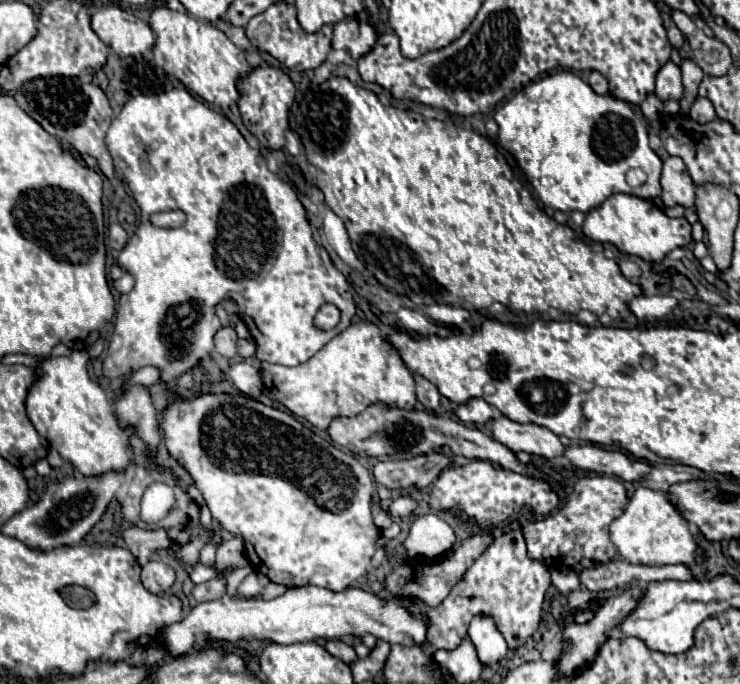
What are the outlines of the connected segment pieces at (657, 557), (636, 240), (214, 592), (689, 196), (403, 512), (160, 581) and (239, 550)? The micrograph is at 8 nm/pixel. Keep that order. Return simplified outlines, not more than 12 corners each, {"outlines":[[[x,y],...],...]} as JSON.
{"outlines":[[[638,487],[610,525],[632,565],[694,565],[666,493]],[[614,193],[582,231],[656,263],[692,241],[684,217]],[[226,579],[194,585],[198,603],[218,599],[226,593]],[[680,157],[662,169],[662,203],[694,207],[692,177]],[[398,497],[390,515],[404,519],[414,511],[412,497]],[[162,561],[142,567],[142,583],[160,595],[174,585],[174,569]],[[232,537],[218,547],[218,571],[248,565],[244,543]]]}

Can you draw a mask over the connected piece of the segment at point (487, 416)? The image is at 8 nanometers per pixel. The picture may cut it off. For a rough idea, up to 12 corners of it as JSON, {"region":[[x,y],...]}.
{"region":[[484,399],[456,405],[454,413],[466,425],[488,423],[494,415]]}

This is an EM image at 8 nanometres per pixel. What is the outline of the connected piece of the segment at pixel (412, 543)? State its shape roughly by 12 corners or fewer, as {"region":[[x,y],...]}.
{"region":[[422,515],[404,541],[408,559],[436,559],[456,545],[454,529]]}

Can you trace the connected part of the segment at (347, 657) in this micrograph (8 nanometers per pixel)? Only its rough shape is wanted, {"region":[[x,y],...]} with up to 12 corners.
{"region":[[326,641],[326,651],[344,663],[358,661],[352,645]]}

